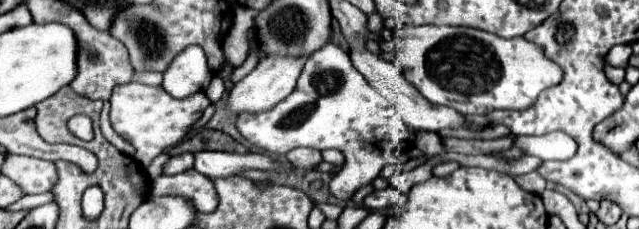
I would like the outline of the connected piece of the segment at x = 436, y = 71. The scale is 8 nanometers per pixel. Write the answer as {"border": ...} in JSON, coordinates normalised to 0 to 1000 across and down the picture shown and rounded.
{"border":[[[626,118],[620,135],[623,293],[632,336],[673,441],[714,476],[723,502],[757,502],[773,476],[826,476],[842,406],[879,345],[879,301],[851,249],[848,214],[820,162],[789,170],[736,118]]]}

